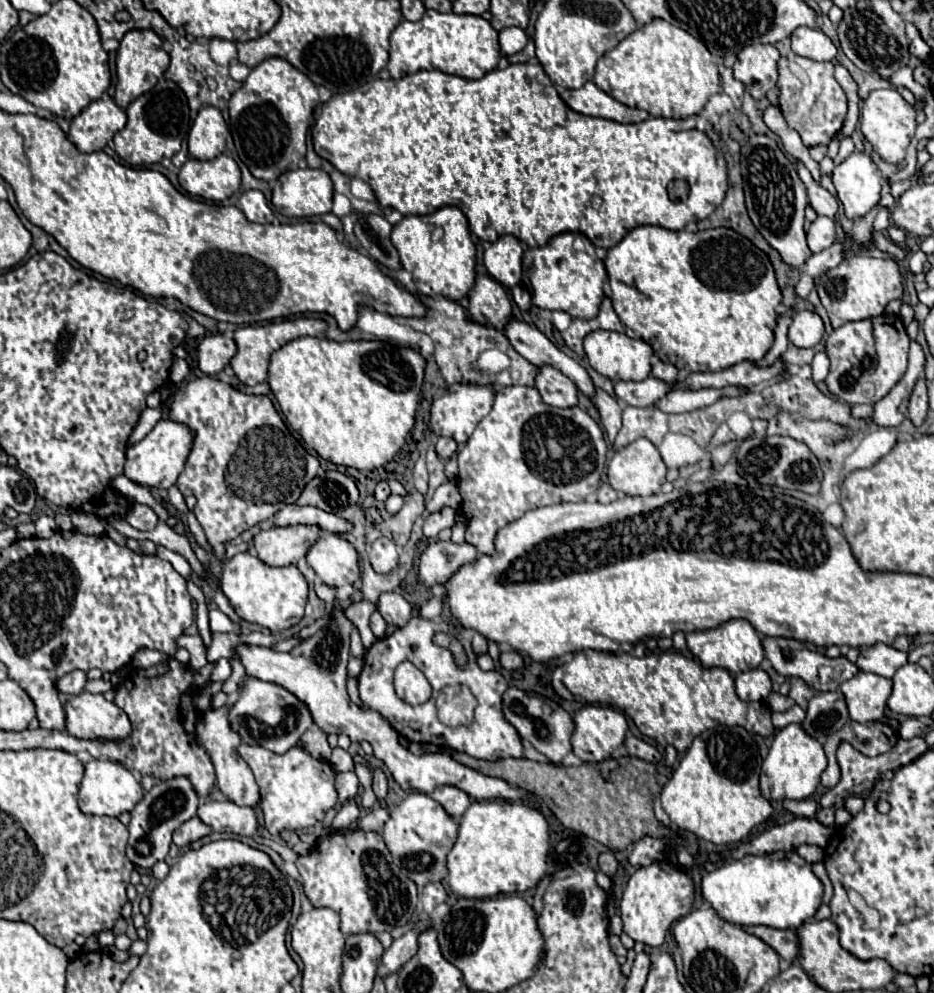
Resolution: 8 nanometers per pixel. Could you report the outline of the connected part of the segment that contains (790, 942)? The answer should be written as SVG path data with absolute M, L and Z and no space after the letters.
M755 925L755 927L743 927L747 933L753 933L755 937L763 939L767 945L771 945L785 961L793 963L799 957L799 939L795 931L781 931L765 925Z

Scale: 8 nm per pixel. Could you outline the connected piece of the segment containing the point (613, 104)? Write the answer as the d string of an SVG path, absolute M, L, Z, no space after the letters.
M591 81L583 85L581 89L563 89L561 99L577 113L591 115L591 117L603 117L603 119L611 119L617 123L639 123L651 117L647 111L631 109L615 101L611 95L601 91Z

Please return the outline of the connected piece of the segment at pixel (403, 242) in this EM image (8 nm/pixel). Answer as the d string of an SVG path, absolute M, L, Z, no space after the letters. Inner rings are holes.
M441 207L439 211L435 211L431 215L403 217L401 223L393 225L391 241L399 251L403 269L413 275L413 283L415 283L415 289L419 295L429 295L429 297L443 295L451 301L461 301L473 289L473 285L475 285L475 245L471 241L467 217L463 215L463 211L459 207Z

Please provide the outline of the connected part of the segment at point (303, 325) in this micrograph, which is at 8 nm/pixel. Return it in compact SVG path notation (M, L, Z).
M299 317L299 319L285 319L285 321L275 321L275 323L244 325L235 331L235 343L239 347L237 355L231 359L231 367L237 375L237 379L245 385L257 385L267 379L267 367L269 367L269 357L273 351L283 347L285 343L305 337L305 335L325 335L327 323L323 319L313 319L313 317Z

